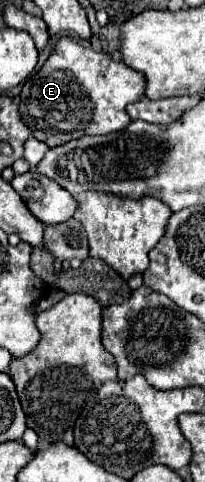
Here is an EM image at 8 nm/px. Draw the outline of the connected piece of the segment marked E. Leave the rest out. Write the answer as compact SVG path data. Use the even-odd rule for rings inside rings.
M65 36L57 42L53 54L39 72L33 72L21 88L19 112L33 138L47 146L61 146L87 134L111 134L129 126L125 112L129 102L145 96L145 78L125 62L115 62L109 54L89 50Z

